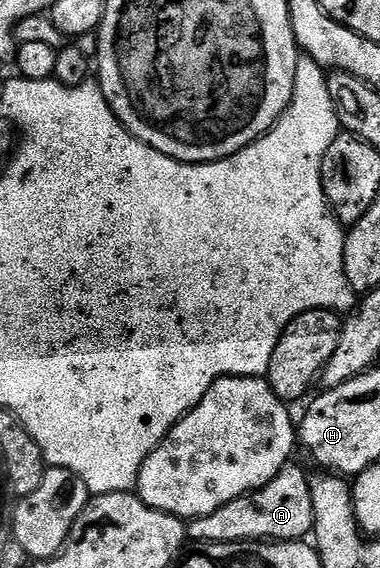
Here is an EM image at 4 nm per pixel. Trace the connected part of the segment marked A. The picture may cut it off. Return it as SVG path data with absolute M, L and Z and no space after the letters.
M297 463L284 466L270 483L244 497L218 507L205 517L193 517L187 522L186 537L189 542L201 545L234 543L235 541L258 541L261 543L283 543L304 541L311 534L314 505L311 503L309 474Z

